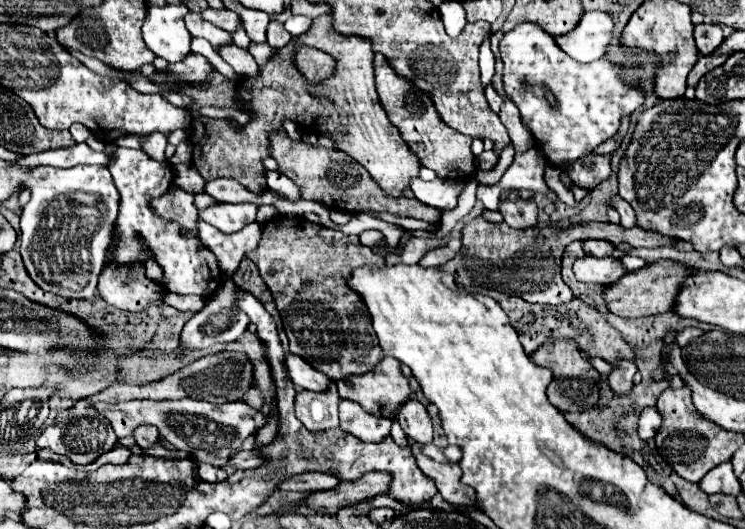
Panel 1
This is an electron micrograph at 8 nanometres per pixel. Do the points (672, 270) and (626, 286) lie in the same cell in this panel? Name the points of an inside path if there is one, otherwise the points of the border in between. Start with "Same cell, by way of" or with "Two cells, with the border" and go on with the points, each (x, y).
Same cell, by way of (649, 276)

